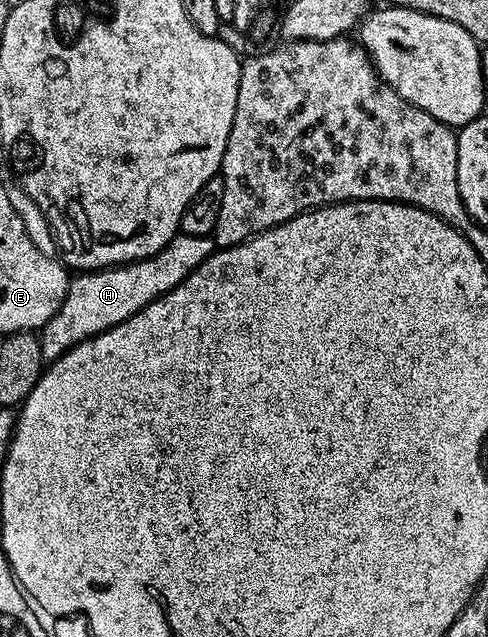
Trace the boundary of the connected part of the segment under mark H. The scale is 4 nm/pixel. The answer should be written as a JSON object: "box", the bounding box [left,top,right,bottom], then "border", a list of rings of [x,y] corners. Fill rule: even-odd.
{"box":[39,232,217,362],"border":[[[179,232],[153,257],[132,261],[128,265],[113,265],[110,269],[77,272],[68,282],[66,299],[62,299],[58,311],[39,330],[40,350],[45,362],[56,361],[87,337],[96,337],[110,331],[110,327],[118,327],[118,323],[126,323],[130,315],[142,311],[142,307],[178,287],[178,283],[187,279],[217,248],[211,236]]]}

